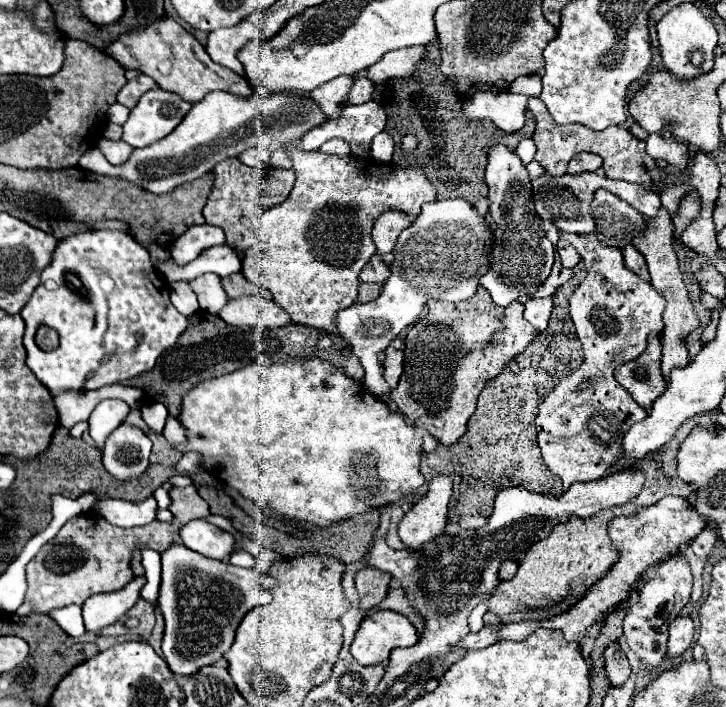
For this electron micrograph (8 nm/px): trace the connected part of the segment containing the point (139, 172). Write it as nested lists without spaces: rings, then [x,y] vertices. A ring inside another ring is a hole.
[[[210,92],[200,102],[192,104],[190,112],[184,116],[180,126],[176,126],[172,134],[168,134],[164,140],[158,140],[156,144],[134,150],[124,164],[110,164],[98,148],[88,150],[78,164],[84,170],[132,182],[152,194],[168,194],[174,188],[204,176],[218,162],[230,156],[238,156],[240,152],[252,146],[270,150],[274,168],[290,168],[292,160],[284,150],[286,144],[296,138],[302,138],[310,128],[322,124],[324,120],[326,116],[320,112],[320,108],[316,108],[310,94],[304,92],[278,92],[270,96],[256,94],[250,100],[232,96],[228,92]]]

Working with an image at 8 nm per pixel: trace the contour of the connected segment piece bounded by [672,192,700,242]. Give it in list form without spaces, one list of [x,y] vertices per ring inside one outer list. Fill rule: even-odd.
[[[688,192],[680,204],[678,204],[678,210],[674,212],[672,216],[672,222],[674,222],[674,228],[676,228],[676,234],[674,238],[680,242],[682,238],[682,232],[684,228],[688,228],[688,224],[692,224],[696,218],[698,218],[698,212],[700,212],[700,196],[696,196],[696,192]]]

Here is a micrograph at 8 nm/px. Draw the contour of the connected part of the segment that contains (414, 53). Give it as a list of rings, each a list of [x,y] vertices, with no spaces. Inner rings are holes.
[[[410,46],[404,50],[392,50],[382,56],[372,68],[368,68],[368,78],[382,86],[392,78],[410,78],[416,72],[416,66],[426,58],[426,46]]]

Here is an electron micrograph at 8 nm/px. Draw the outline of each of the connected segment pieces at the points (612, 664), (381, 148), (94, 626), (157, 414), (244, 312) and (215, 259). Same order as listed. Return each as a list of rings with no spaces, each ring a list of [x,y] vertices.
[[[616,642],[604,650],[604,660],[606,660],[606,674],[612,686],[622,686],[630,678],[630,664]]]
[[[380,132],[374,136],[372,144],[370,144],[370,154],[372,158],[376,158],[378,162],[390,162],[392,160],[392,152],[394,152],[394,140],[390,134]]]
[[[136,576],[122,590],[90,596],[82,604],[82,616],[84,616],[86,630],[100,632],[104,626],[120,620],[120,616],[124,616],[140,598],[140,590],[144,588],[144,584],[146,584],[146,576]]]
[[[160,402],[142,406],[142,418],[148,424],[148,428],[156,434],[162,434],[164,426],[166,426],[166,418],[168,418],[168,408]]]
[[[242,296],[240,300],[230,300],[220,312],[220,318],[232,326],[262,326],[262,328],[282,328],[290,324],[290,316],[276,302],[260,296]]]
[[[224,244],[210,246],[194,262],[186,264],[184,268],[178,268],[172,260],[156,266],[156,270],[160,272],[160,276],[164,276],[166,282],[192,280],[204,272],[214,272],[214,274],[226,278],[230,274],[240,272],[240,268],[242,268],[242,260],[238,258],[238,254],[230,246],[224,246]]]

